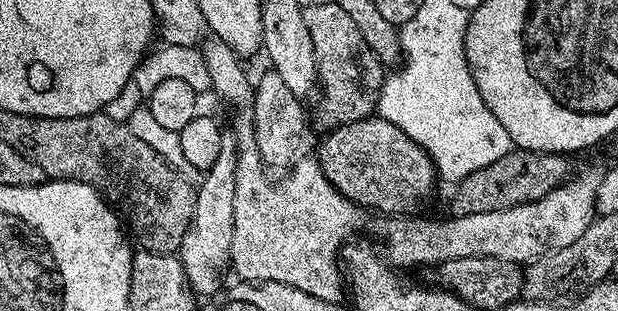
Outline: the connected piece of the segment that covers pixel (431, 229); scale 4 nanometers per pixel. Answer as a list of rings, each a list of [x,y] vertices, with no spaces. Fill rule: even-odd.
[[[583,170],[579,175],[568,177],[567,181],[561,183],[557,188],[553,188],[553,192],[549,192],[545,196],[541,196],[541,200],[524,200],[518,206],[510,206],[508,210],[494,210],[493,212],[477,212],[469,216],[447,216],[444,222],[434,222],[431,218],[395,218],[399,216],[391,216],[387,222],[387,227],[384,228],[383,234],[387,237],[387,254],[390,265],[395,268],[399,266],[431,266],[438,267],[440,262],[447,262],[451,258],[496,258],[497,260],[509,260],[516,264],[530,264],[536,262],[538,258],[543,258],[547,254],[553,252],[561,252],[561,248],[569,248],[569,244],[581,240],[581,236],[585,236],[585,232],[591,227],[592,222],[597,217],[595,209],[595,201],[597,200],[597,192],[599,191],[599,182],[601,179],[600,171]]]

